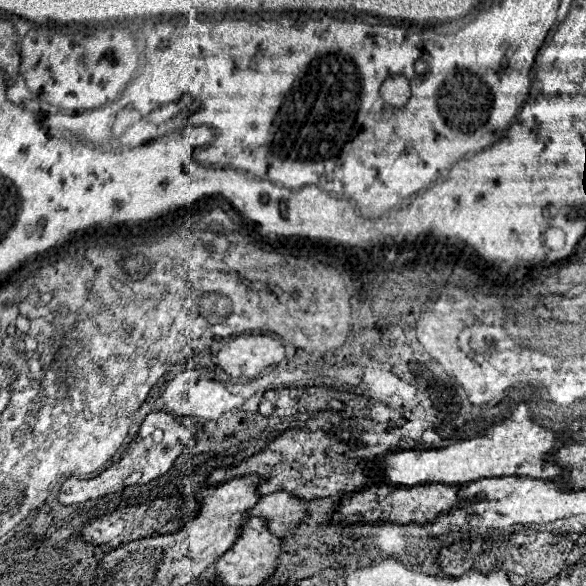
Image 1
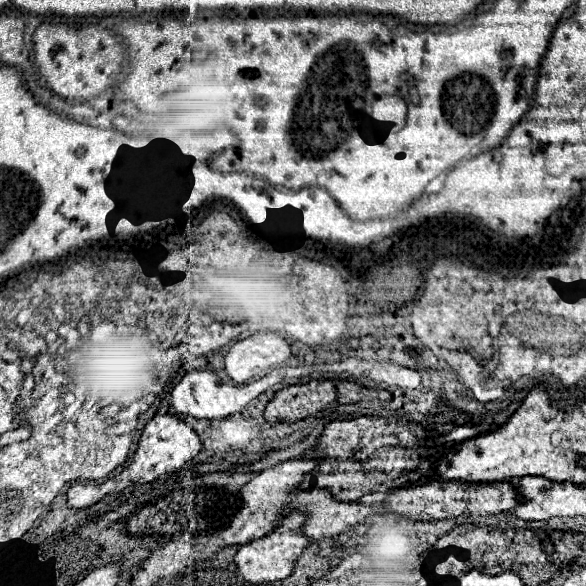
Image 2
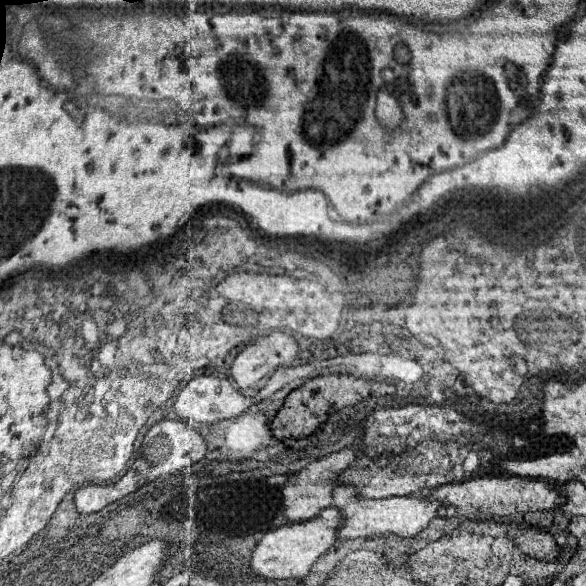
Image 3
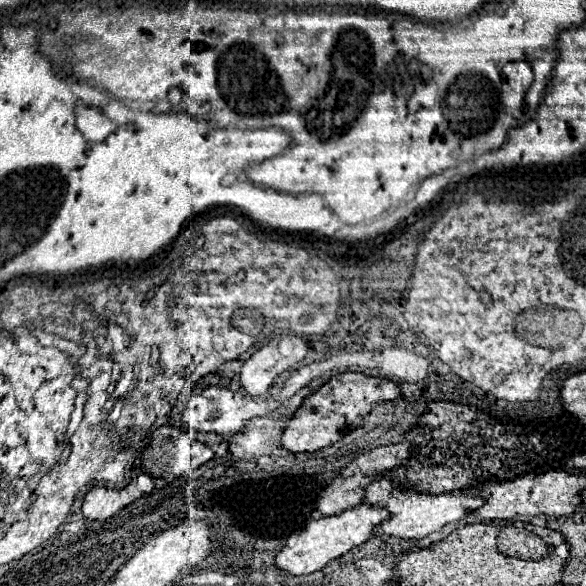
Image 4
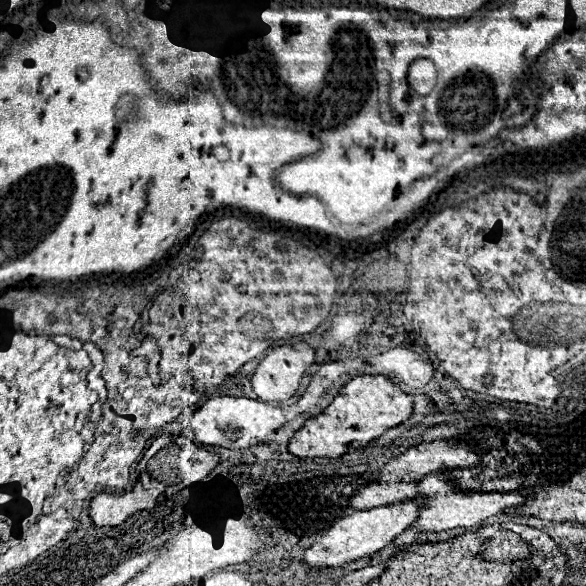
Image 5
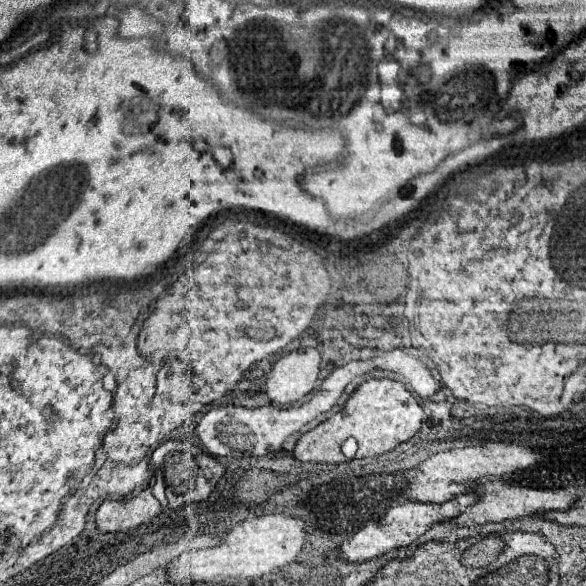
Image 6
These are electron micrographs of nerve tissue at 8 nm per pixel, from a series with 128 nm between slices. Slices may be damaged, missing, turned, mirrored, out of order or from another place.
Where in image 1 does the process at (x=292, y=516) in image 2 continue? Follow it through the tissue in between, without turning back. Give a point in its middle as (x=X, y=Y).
(x=254, y=558)

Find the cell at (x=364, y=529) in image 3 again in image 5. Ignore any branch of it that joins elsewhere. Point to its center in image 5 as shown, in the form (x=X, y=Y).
(x=445, y=509)

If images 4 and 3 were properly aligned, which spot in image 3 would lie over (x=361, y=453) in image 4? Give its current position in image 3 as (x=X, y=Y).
(x=361, y=453)

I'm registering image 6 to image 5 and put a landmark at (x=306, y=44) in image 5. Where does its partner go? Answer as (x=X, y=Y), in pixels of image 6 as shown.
(x=306, y=44)

